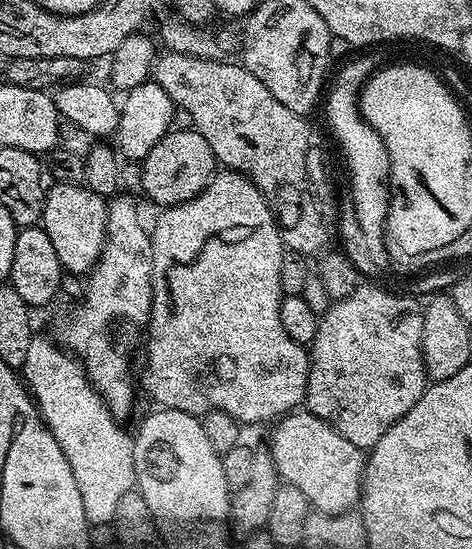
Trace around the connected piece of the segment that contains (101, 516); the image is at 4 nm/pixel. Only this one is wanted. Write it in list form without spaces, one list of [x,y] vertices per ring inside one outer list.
[[[42,334],[34,335],[20,375],[38,405],[43,422],[52,430],[52,438],[60,442],[60,450],[64,450],[64,458],[72,466],[87,521],[91,525],[109,525],[120,498],[136,484],[134,437],[122,429],[123,421],[112,414],[102,395],[94,389],[81,360],[54,340]]]

